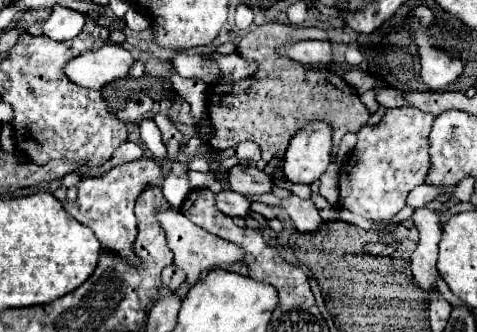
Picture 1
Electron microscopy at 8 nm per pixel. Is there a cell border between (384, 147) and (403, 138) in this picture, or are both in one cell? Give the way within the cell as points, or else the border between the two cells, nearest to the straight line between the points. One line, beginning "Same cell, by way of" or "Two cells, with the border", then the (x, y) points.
Same cell, by way of (393, 144)

